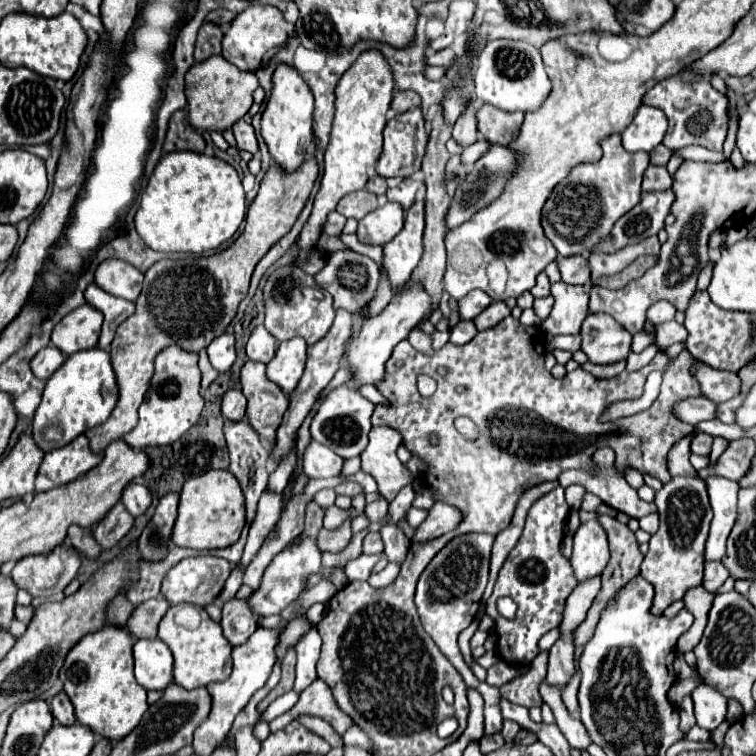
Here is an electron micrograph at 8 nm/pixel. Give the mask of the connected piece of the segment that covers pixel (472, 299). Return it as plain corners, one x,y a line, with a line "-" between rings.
480,289
470,291
464,299
458,301
460,305
460,317
462,319
474,319
480,311
484,311
492,303
492,297

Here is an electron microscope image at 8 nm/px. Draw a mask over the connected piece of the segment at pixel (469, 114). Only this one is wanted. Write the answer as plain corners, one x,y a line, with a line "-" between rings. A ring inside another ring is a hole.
468,103
464,115
454,125
452,137
456,139
456,143
462,149
466,149
466,147
470,147
472,143
478,141
478,127
476,127
476,117
474,117
474,105
472,103

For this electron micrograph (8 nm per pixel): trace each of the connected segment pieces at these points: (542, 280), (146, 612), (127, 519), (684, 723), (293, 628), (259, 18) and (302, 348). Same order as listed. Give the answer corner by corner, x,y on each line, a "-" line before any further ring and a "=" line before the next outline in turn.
540,273
540,275
538,275
538,281
536,281
536,285
532,287
530,293
532,293
534,297
548,297
548,295
550,295
550,279
548,279
546,273
=
164,597
144,601
142,605
138,605
134,609
132,617
128,619
128,623
126,623
128,631
136,639
154,639
156,631
158,631
158,623
166,615
168,607
170,607
170,603
=
118,501
112,507
112,511
94,527
92,535
104,549
112,549
130,533
132,527
134,527
134,517
126,511
124,503
=
684,697
684,701
680,703
680,731
686,733
696,725
694,721
694,711
692,711
692,699
690,697
=
296,619
296,621
292,621
292,623
284,629
284,633
280,635
282,641
280,641
280,645
276,647
276,651
278,651
278,659
284,657
286,647
296,645
296,641
300,639
300,635
304,635
304,631
308,631
308,627
310,627
310,621
308,621
308,619
=
252,5
238,13
222,39
222,57
242,71
256,71
288,41
294,25
284,19
284,13
272,5
=
290,339
280,343
274,359
268,363
268,379
274,381
286,395
290,395
304,375
306,367
306,341

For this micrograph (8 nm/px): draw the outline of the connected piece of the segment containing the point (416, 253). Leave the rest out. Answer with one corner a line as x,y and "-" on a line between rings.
416,201
406,211
404,229
382,247
384,249
382,275
390,281
392,289
410,281
410,275
422,257
422,231
424,231
424,203

